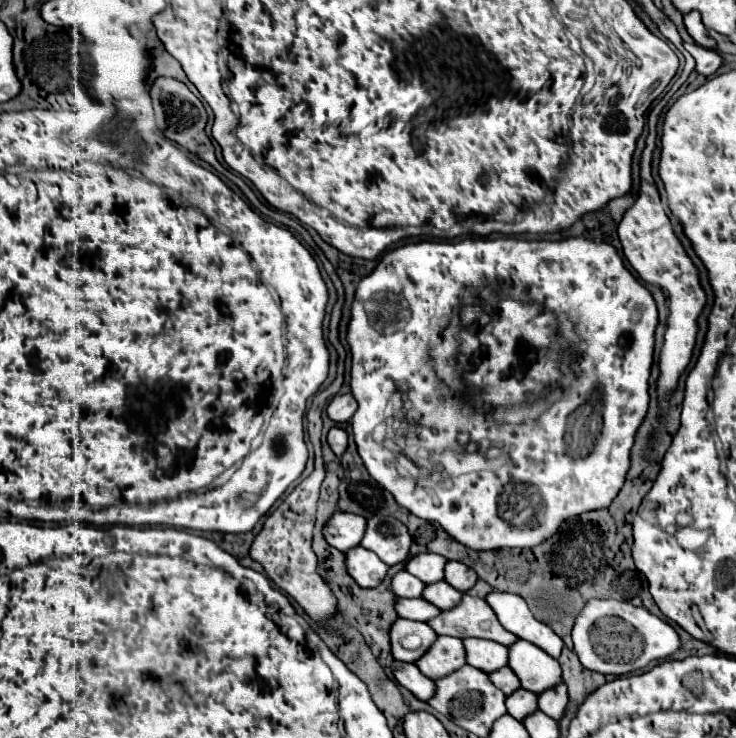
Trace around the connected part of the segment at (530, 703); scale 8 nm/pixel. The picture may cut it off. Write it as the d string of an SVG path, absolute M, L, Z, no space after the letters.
M518 689L506 697L506 709L518 721L524 721L530 713L538 711L538 695L526 689Z

